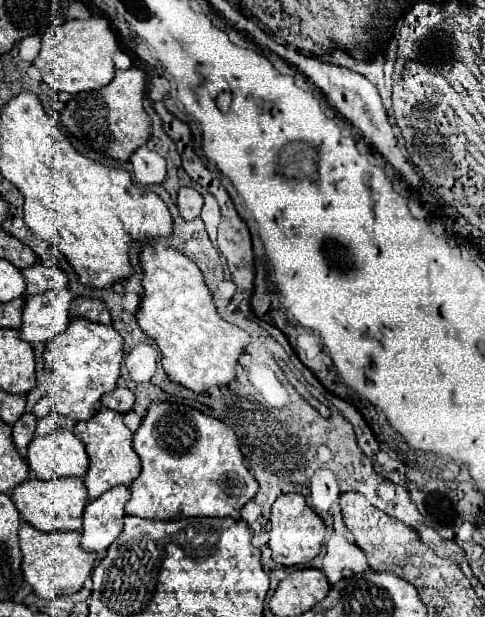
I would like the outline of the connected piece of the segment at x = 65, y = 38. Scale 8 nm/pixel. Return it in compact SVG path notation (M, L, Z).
M102 16L88 20L68 20L62 26L48 28L41 37L41 50L34 64L40 68L42 80L57 92L78 94L86 90L100 90L114 78L112 56L118 50L118 40L110 22Z

